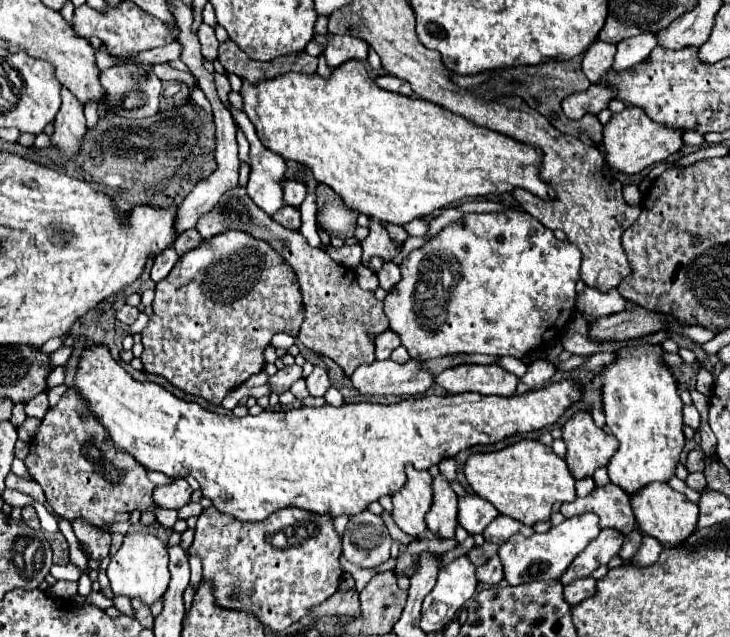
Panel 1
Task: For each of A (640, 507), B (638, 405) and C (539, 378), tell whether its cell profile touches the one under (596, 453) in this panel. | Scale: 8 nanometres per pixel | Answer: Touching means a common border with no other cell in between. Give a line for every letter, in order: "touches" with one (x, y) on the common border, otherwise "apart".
A: apart
B: touches (616, 450)
C: apart

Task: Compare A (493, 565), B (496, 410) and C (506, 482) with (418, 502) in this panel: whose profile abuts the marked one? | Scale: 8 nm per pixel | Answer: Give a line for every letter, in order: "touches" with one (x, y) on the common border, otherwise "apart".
A: apart
B: touches (406, 475)
C: apart

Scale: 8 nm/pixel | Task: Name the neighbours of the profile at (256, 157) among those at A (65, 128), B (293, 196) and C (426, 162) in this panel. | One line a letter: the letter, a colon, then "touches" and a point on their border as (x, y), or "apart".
A: apart
B: touches (283, 191)
C: touches (260, 139)

